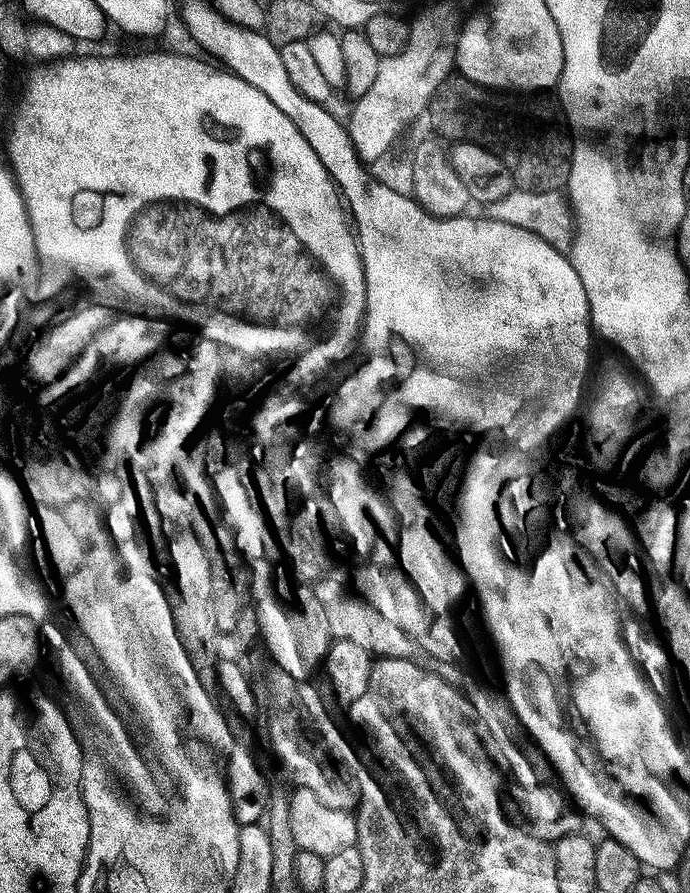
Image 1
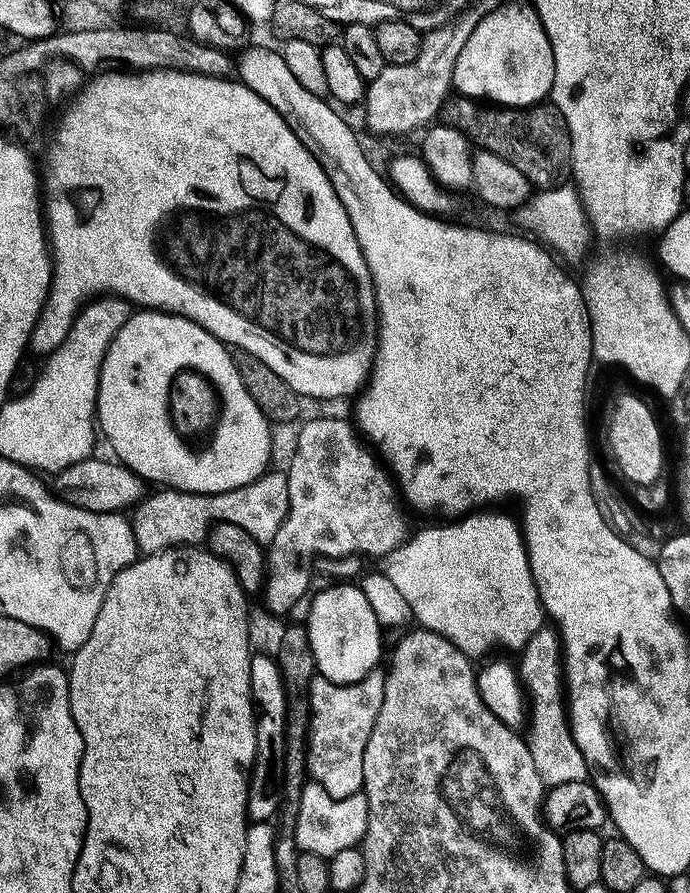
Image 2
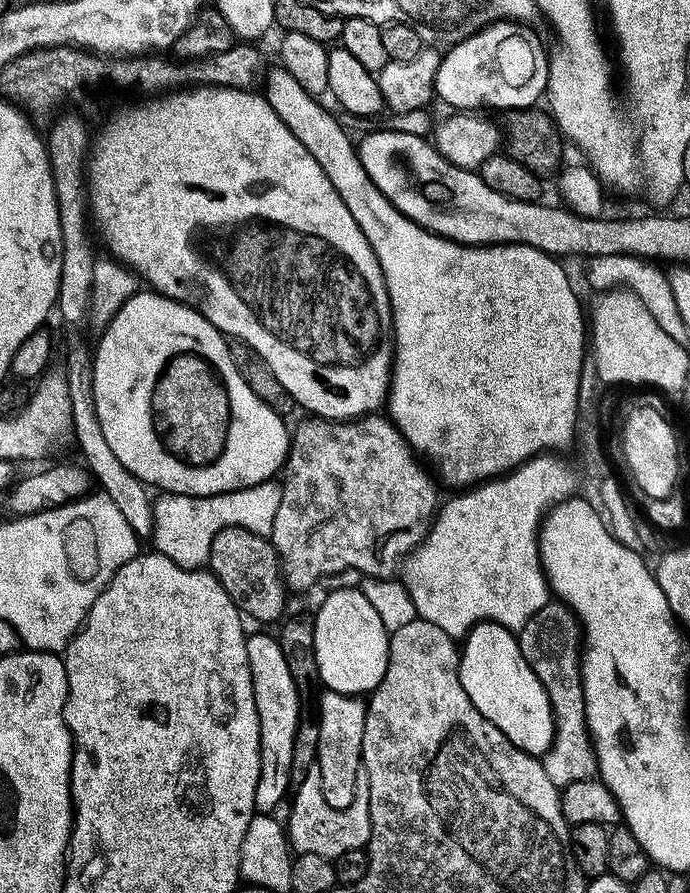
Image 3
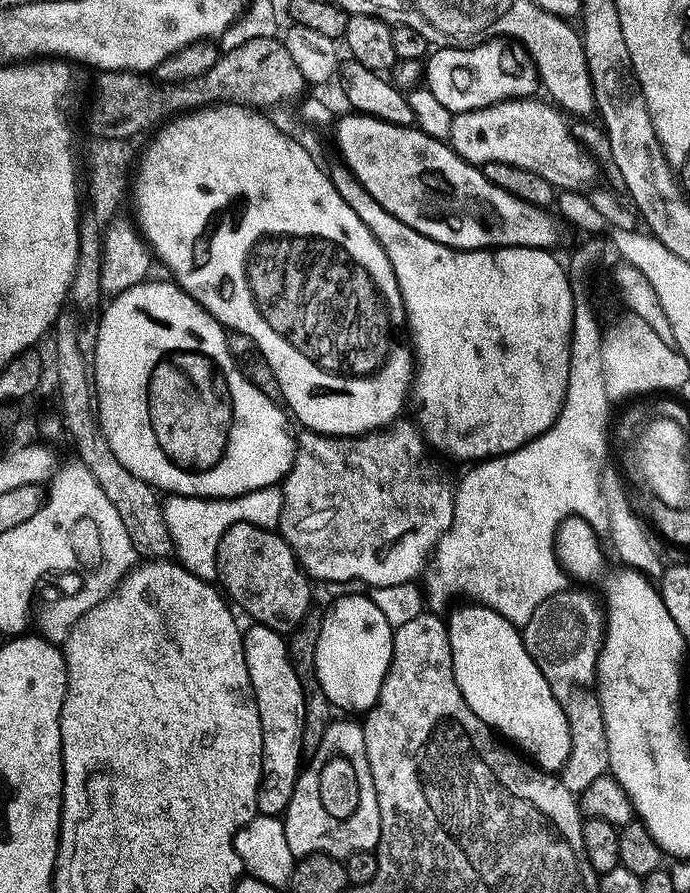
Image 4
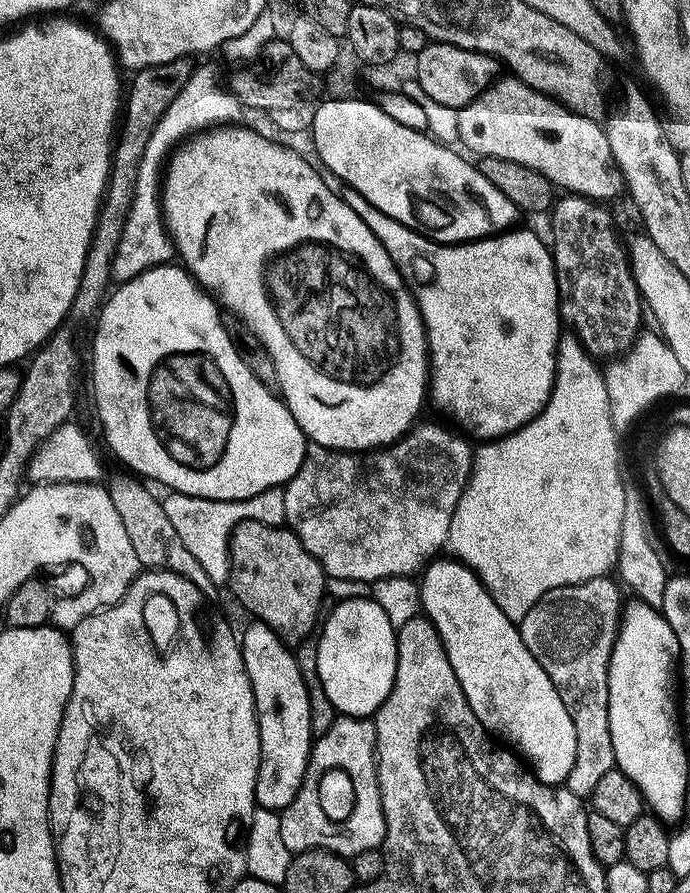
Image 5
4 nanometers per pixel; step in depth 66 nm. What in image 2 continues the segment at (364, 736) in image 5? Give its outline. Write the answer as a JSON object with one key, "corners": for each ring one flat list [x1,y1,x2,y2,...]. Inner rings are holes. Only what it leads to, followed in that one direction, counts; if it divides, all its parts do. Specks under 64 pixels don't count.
{"corners":[[313,782,306,785,300,809,294,818,296,844,301,852,331,858,342,854,342,850,347,848,360,848,366,838,367,829,368,799,365,796,361,794,346,798,345,801,335,801,322,786]]}

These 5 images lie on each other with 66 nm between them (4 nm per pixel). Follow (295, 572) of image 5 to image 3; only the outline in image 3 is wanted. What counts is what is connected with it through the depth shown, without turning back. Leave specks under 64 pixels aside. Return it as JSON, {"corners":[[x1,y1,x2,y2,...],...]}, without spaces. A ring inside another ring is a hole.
{"corners":[[242,528,222,530,214,540,208,564,212,575,222,582,226,594,230,594,249,621,272,624,275,620,280,622,285,619,290,589,284,582,280,556,269,537]]}

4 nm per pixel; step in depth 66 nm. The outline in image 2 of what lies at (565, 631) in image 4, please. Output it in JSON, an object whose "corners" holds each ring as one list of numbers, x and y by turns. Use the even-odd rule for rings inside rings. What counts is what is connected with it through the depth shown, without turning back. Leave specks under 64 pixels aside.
{"corners":[[555,627,539,628,530,638,530,642,522,649,524,656,518,663,520,679,527,695,536,699,536,705,530,708,530,724,532,720,532,736,530,747,532,757,540,771,540,777,549,789,566,786,570,782,588,780,590,765,585,760,578,742,572,736,570,712,566,707,566,677,564,674,564,649,560,633]]}

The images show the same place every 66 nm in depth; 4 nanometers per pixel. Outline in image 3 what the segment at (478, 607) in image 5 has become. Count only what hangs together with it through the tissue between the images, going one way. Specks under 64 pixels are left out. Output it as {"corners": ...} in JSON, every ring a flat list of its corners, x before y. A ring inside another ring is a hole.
{"corners":[[490,623,476,625,462,644,460,677,466,694,470,694,470,702,478,706,478,714,482,714,486,722,494,722,494,726,498,726,498,730,502,730,502,734,506,734,506,738,510,738,518,750,537,758,543,758,551,752,556,742,556,716,552,713,552,703,542,682,538,682,538,674,534,674,530,662,526,662,519,639,509,628]]}

